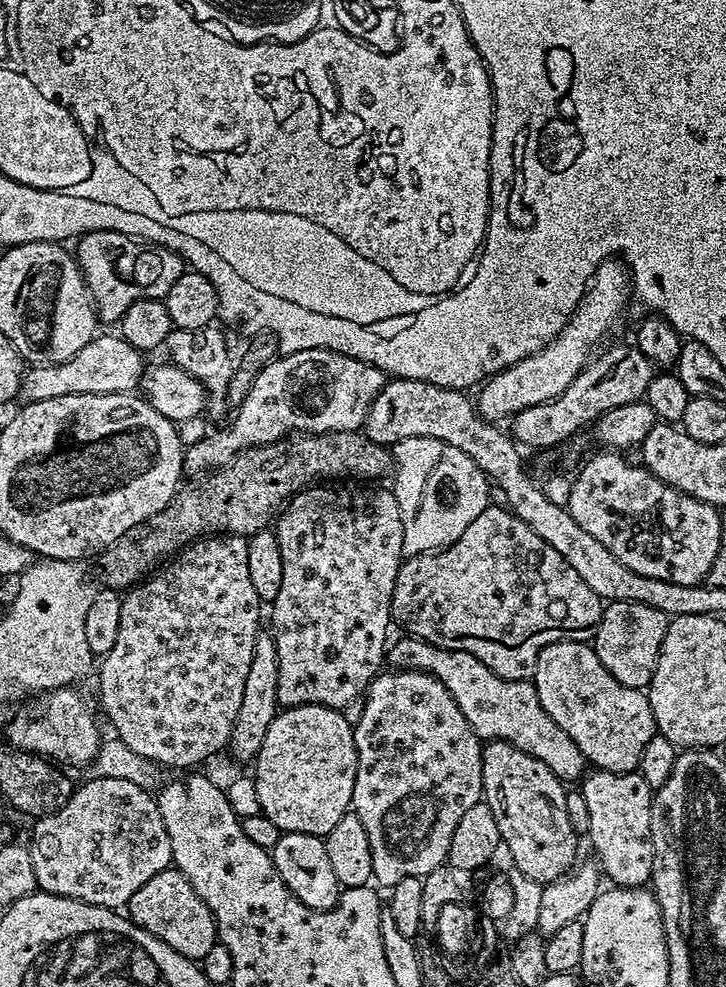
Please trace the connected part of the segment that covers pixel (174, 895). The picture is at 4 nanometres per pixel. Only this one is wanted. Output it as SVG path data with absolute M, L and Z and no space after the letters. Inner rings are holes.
M174 866L154 874L154 878L150 878L142 890L136 891L129 898L126 915L139 928L154 934L154 938L170 946L170 950L193 962L203 962L210 946L218 943L216 923L210 914L210 906L206 906L206 902L194 894L194 886L190 886L187 878Z

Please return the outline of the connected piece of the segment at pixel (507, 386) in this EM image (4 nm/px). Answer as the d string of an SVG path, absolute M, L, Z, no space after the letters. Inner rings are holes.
M619 258L603 260L589 280L568 325L541 352L530 354L513 368L504 368L483 381L480 397L474 400L480 415L485 420L500 422L503 416L511 418L530 406L558 398L558 394L562 394L562 390L566 390L566 386L570 386L570 382L574 382L574 378L589 363L592 347L619 322L628 304L631 288L632 278L627 264Z

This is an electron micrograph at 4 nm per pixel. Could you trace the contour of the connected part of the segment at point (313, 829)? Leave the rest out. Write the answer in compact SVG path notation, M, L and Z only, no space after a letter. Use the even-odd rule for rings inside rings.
M303 704L297 708L284 708L277 711L274 722L270 722L270 730L266 730L266 738L262 742L262 750L258 750L256 755L254 779L258 790L260 811L263 816L270 818L270 822L274 822L274 826L280 828L281 833L297 832L298 834L310 834L311 836L323 838L330 834L330 830L334 830L334 826L338 826L338 818L342 818L350 811L352 795L354 794L354 778L356 777L356 743L354 742L352 729L353 725L350 720L344 717L344 714L338 714L337 709L327 708L321 704Z

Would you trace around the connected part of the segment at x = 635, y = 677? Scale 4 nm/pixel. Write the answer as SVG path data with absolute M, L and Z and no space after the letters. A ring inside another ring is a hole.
M611 601L605 607L594 637L594 647L602 666L606 666L606 670L610 670L610 674L614 674L622 686L647 689L658 666L669 619L662 610L654 610L638 602Z

